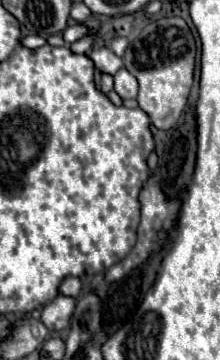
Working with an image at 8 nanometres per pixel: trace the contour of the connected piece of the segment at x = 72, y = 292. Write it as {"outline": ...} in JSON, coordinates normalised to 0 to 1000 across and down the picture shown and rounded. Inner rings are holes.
{"outline":[[[327,769],[291,775],[264,814],[291,825],[345,825],[364,814],[364,775],[327,775]]]}

